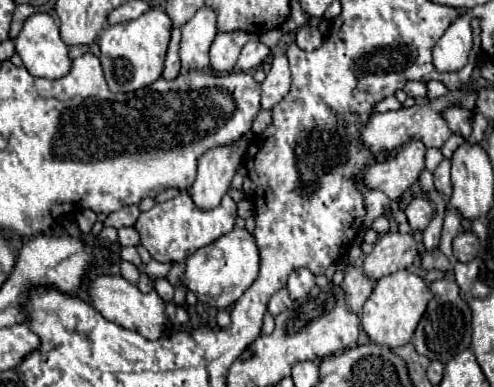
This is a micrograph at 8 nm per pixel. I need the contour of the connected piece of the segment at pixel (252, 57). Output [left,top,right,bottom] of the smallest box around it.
[237,39,269,71]

